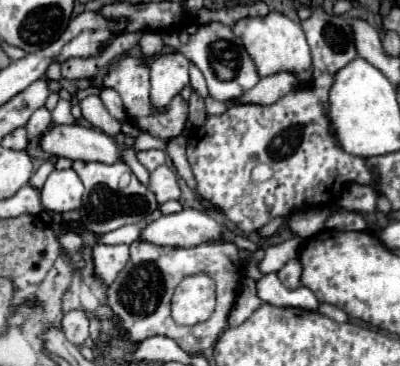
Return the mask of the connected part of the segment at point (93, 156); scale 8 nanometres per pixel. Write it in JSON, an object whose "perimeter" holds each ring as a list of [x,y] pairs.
{"perimeter":[[[79,124],[53,126],[47,134],[41,136],[39,144],[47,154],[69,160],[103,164],[115,164],[115,160],[123,160],[123,150],[117,140],[113,140],[113,136]]]}

